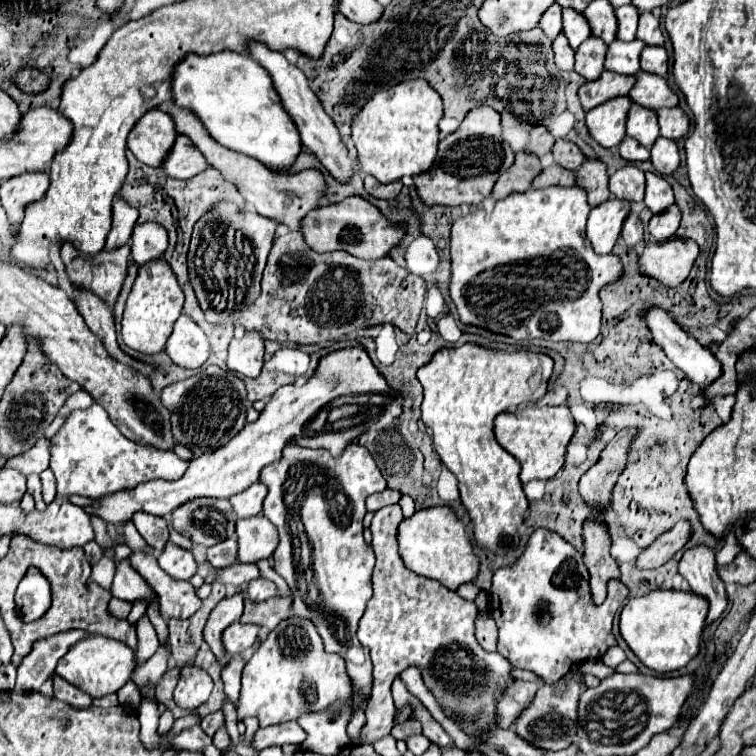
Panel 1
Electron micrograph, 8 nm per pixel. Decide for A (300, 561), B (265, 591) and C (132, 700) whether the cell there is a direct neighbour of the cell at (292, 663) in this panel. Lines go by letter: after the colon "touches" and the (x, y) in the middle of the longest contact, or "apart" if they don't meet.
A: touches (326, 650)
B: apart
C: apart

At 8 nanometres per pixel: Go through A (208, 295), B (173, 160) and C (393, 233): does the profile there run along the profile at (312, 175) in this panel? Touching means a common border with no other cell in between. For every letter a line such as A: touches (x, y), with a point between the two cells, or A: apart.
A: touches (262, 214)
B: touches (195, 145)
C: touches (305, 215)

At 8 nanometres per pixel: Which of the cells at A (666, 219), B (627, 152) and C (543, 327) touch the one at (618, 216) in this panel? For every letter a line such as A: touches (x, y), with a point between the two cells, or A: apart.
A: apart
B: apart
C: touches (588, 238)

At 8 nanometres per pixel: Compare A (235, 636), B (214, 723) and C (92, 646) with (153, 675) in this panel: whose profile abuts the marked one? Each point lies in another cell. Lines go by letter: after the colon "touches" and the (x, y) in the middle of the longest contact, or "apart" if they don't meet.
A: apart
B: apart
C: touches (133, 671)

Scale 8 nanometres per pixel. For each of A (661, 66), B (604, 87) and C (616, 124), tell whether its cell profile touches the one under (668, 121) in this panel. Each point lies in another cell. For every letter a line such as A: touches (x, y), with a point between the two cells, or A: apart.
A: apart
B: apart
C: apart

